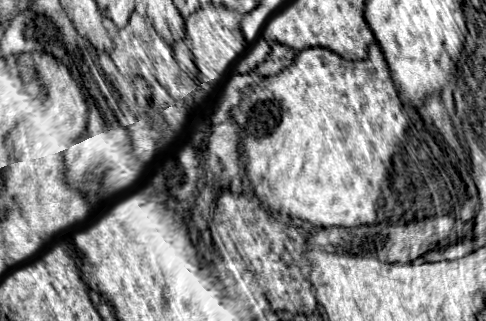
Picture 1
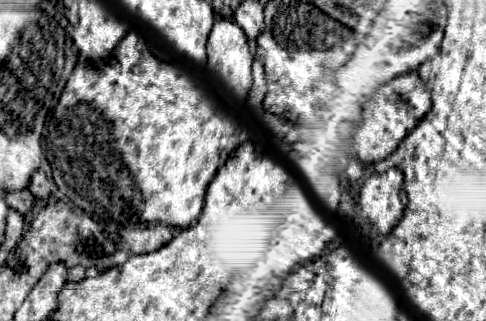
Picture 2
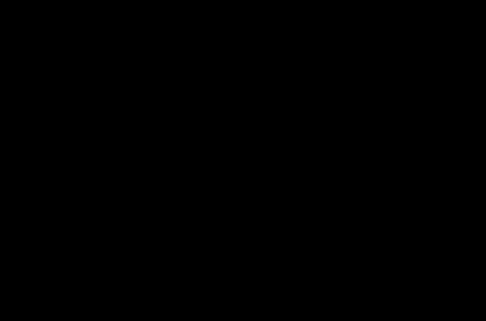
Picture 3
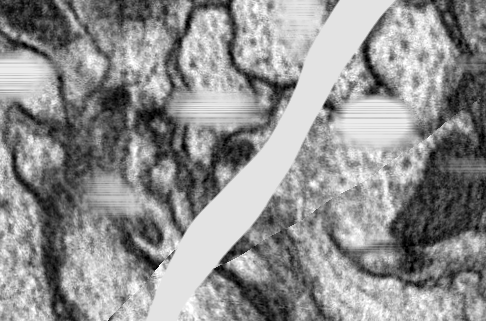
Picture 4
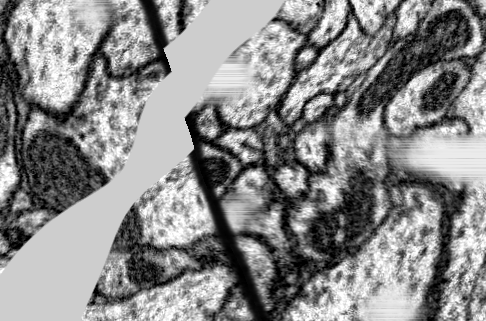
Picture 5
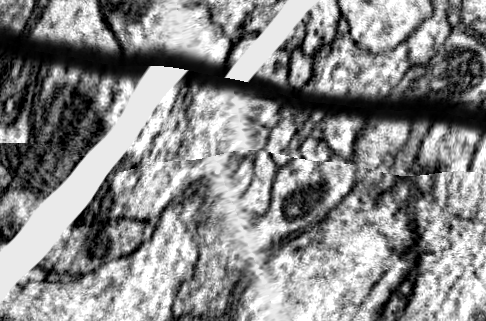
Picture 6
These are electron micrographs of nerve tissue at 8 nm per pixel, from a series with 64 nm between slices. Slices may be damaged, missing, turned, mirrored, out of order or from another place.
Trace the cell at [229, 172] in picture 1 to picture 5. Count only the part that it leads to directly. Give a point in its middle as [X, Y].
[253, 191]

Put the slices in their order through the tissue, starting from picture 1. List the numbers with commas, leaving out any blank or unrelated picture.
1, 5, 6, 4, 2

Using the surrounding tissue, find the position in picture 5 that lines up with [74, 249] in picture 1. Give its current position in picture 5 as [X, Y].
[436, 282]

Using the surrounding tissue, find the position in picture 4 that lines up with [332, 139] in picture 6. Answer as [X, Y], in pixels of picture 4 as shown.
[147, 152]

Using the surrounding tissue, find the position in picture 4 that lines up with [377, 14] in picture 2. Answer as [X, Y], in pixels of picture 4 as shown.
[69, 6]

